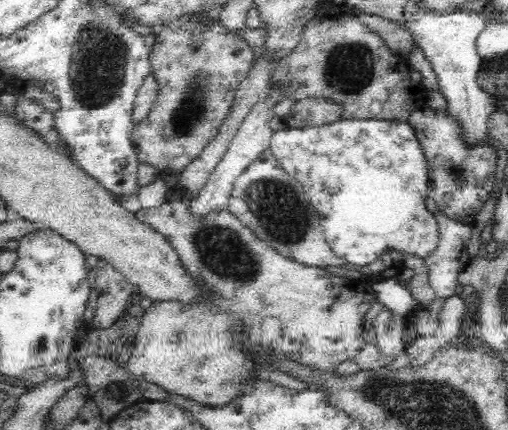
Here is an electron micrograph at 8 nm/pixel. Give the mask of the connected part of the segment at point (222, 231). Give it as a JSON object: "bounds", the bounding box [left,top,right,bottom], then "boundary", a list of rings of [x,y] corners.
{"bounds":[124,185,395,408],"boundary":[[[180,185],[173,187],[167,202],[153,209],[142,207],[136,213],[137,219],[149,224],[161,232],[180,255],[185,270],[203,282],[205,288],[213,290],[213,299],[199,301],[195,305],[183,305],[176,301],[153,301],[145,305],[141,327],[135,335],[131,357],[124,368],[134,379],[157,384],[167,392],[181,394],[193,402],[216,408],[233,401],[234,395],[244,386],[249,378],[258,378],[255,372],[260,369],[276,371],[272,367],[260,367],[250,361],[250,355],[234,347],[228,337],[230,325],[237,328],[235,342],[244,342],[247,336],[251,342],[263,344],[267,352],[272,352],[272,345],[277,344],[281,352],[293,353],[301,364],[317,366],[321,370],[335,370],[339,363],[351,360],[360,369],[376,369],[391,365],[395,357],[387,357],[379,352],[375,344],[365,341],[363,317],[375,303],[375,293],[369,287],[355,285],[347,277],[327,273],[323,268],[311,268],[297,264],[273,251],[264,241],[245,227],[231,212],[214,209],[200,216],[191,210],[193,196],[189,196]]]}

